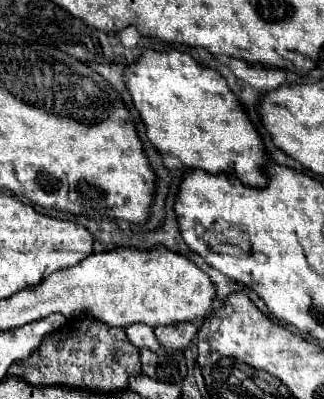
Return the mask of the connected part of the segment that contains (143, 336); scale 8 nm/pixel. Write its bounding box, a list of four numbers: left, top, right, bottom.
[127,325,161,351]

